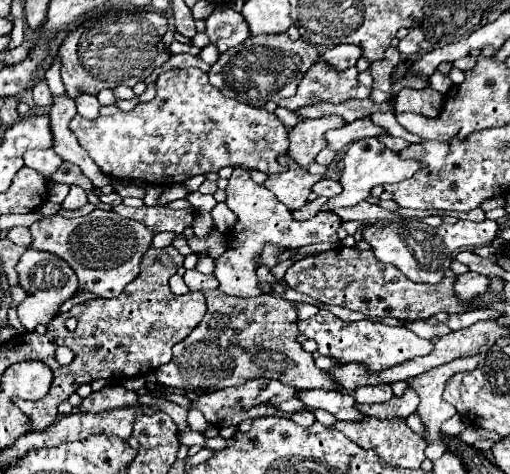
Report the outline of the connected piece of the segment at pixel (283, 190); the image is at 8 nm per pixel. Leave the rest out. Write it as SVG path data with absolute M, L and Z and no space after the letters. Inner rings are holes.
M288 161L286 169L282 173L270 175L266 179L266 187L290 209L296 211L300 207L306 205L308 195L310 195L310 187L314 185L314 181L322 179L320 175L310 175L306 169L302 169L300 165L296 165L294 161Z

